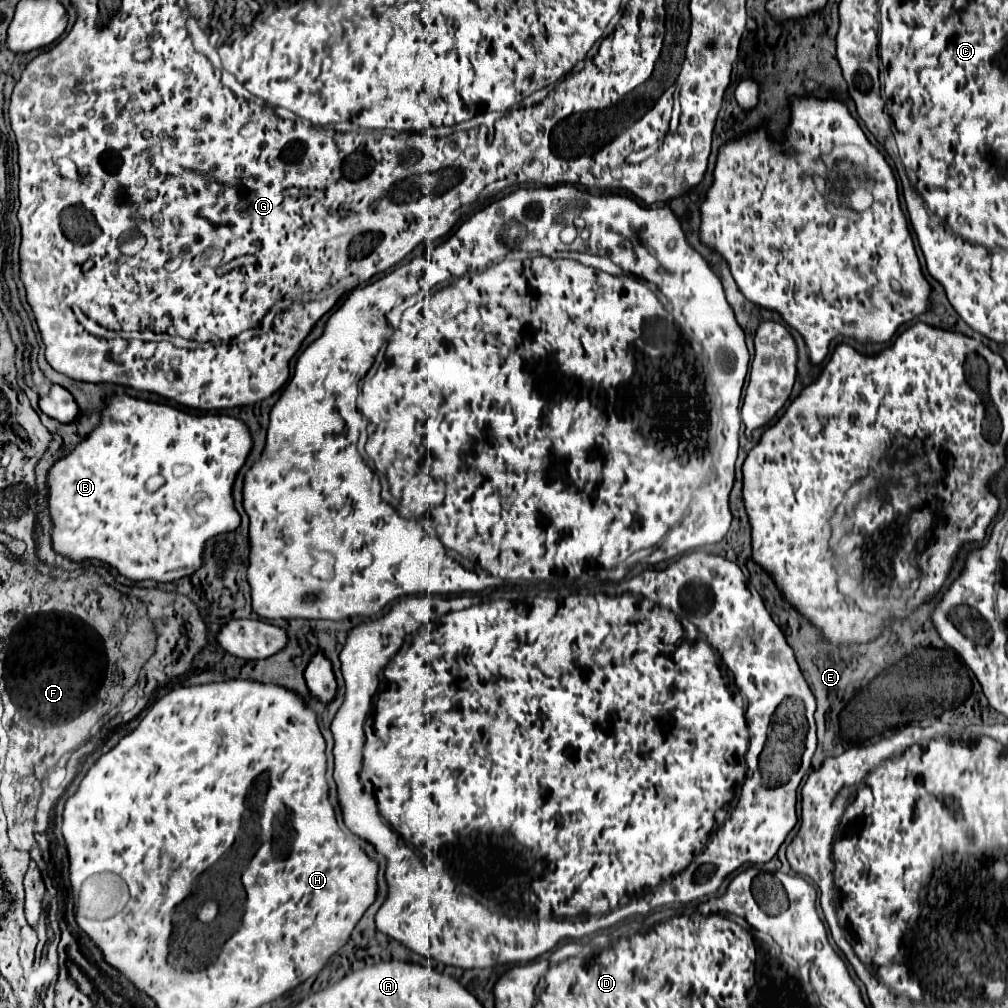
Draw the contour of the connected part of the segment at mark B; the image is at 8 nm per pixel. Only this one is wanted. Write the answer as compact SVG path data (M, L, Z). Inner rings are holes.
M112 394L108 402L104 402L104 408L100 412L100 422L98 426L82 440L78 442L70 452L60 456L50 470L46 472L46 488L48 488L48 508L50 508L50 520L52 520L52 530L50 530L50 540L52 540L52 550L72 562L84 562L84 560L100 560L112 568L118 570L120 576L128 578L130 582L144 582L144 580L154 580L154 582L172 582L184 576L192 576L200 566L202 566L202 554L204 546L208 540L234 532L240 526L240 514L234 508L234 498L232 498L232 486L236 480L238 470L244 466L246 456L250 454L254 440L250 436L250 430L246 422L242 422L236 416L230 414L194 414L186 412L182 408L170 406L170 404L160 404L160 402L150 402L142 398L130 398L126 394ZM154 474L164 476L164 486L160 486L156 492L146 490L146 480Z

